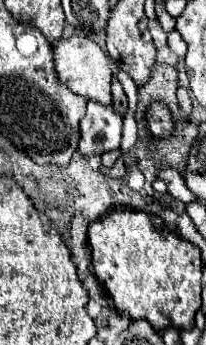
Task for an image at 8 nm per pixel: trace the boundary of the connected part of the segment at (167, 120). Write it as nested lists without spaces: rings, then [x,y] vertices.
[[[153,102],[147,108],[147,128],[155,138],[171,138],[171,130],[175,130],[175,122],[165,102]]]

